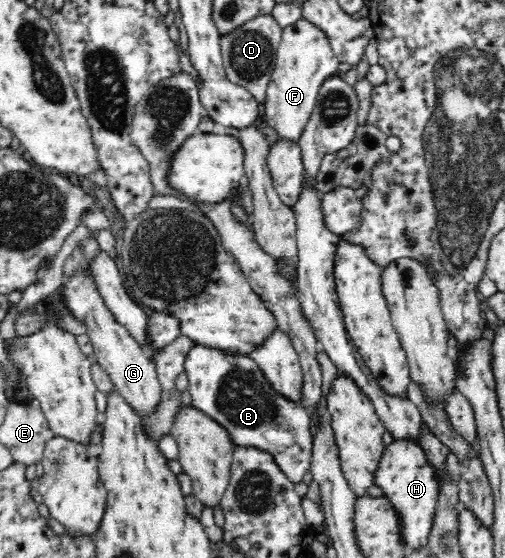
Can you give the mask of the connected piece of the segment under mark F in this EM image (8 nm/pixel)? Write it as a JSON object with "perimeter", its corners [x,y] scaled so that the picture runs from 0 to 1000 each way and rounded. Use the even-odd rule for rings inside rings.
{"perimeter":[[[596,30],[584,43],[560,52],[519,199],[521,219],[545,231],[552,249],[594,251],[622,197],[636,152],[644,142],[667,131],[671,115],[648,59],[632,45]]]}

